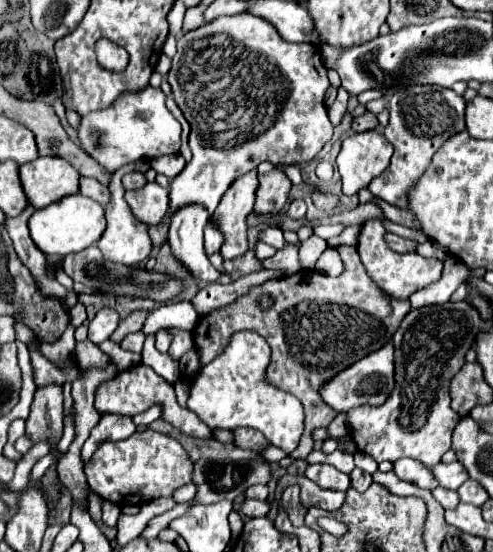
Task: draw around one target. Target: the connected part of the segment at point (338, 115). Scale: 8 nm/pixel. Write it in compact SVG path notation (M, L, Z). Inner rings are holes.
M339 89L335 103L329 107L329 119L331 119L333 127L337 127L347 113L347 99L349 99L349 93L345 89Z

